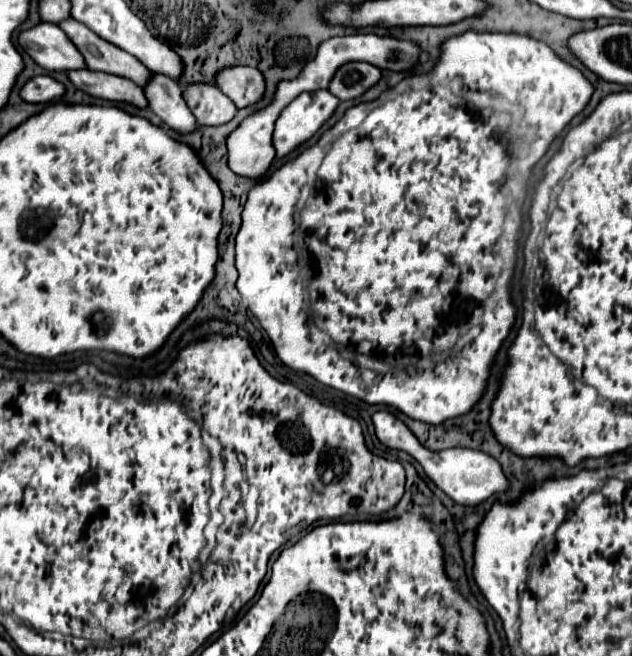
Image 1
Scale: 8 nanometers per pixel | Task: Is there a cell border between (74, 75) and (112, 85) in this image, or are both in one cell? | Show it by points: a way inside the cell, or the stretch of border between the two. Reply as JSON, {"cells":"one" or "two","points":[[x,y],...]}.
{"cells":"one","points":[[92,80]]}

